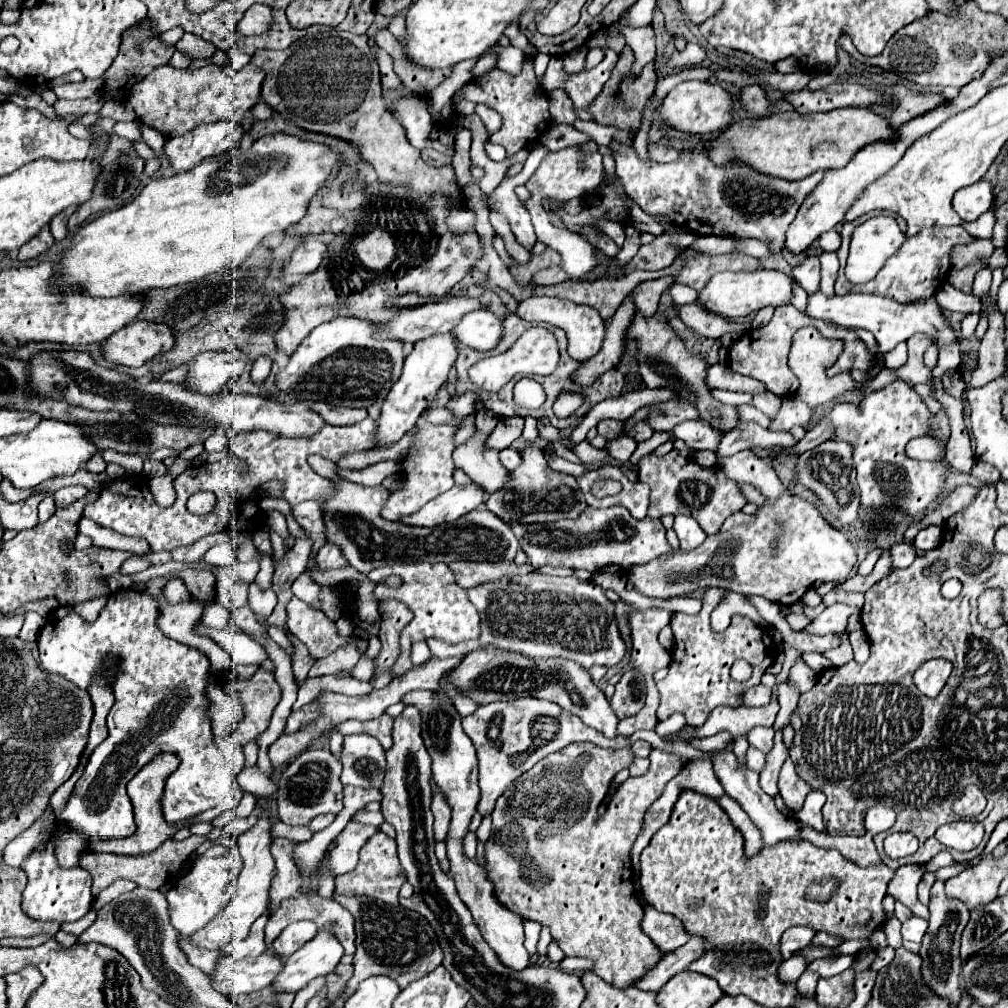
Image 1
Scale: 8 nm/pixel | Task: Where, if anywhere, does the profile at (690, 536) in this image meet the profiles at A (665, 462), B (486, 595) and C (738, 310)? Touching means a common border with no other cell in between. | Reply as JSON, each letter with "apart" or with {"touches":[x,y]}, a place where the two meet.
{"A":{"touches":[696,522]},"B":"apart","C":"apart"}

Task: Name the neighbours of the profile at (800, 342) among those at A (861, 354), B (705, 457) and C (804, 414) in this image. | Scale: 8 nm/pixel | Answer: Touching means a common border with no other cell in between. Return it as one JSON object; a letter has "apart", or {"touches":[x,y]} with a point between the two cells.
{"A":{"touches":[836,361]},"B":"apart","C":{"touches":[803,401]}}

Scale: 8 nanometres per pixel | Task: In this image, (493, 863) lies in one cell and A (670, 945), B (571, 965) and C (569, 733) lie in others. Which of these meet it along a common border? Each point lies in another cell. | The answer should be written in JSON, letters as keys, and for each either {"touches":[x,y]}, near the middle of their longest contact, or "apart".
{"A":{"touches":[646,934]},"B":{"touches":[581,957]},"C":{"touches":[549,754]}}

